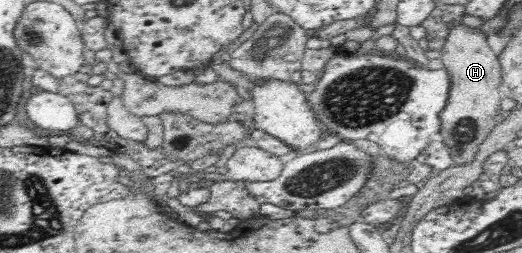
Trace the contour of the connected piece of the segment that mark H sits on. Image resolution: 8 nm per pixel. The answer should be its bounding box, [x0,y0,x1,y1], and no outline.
[438,23,504,167]

